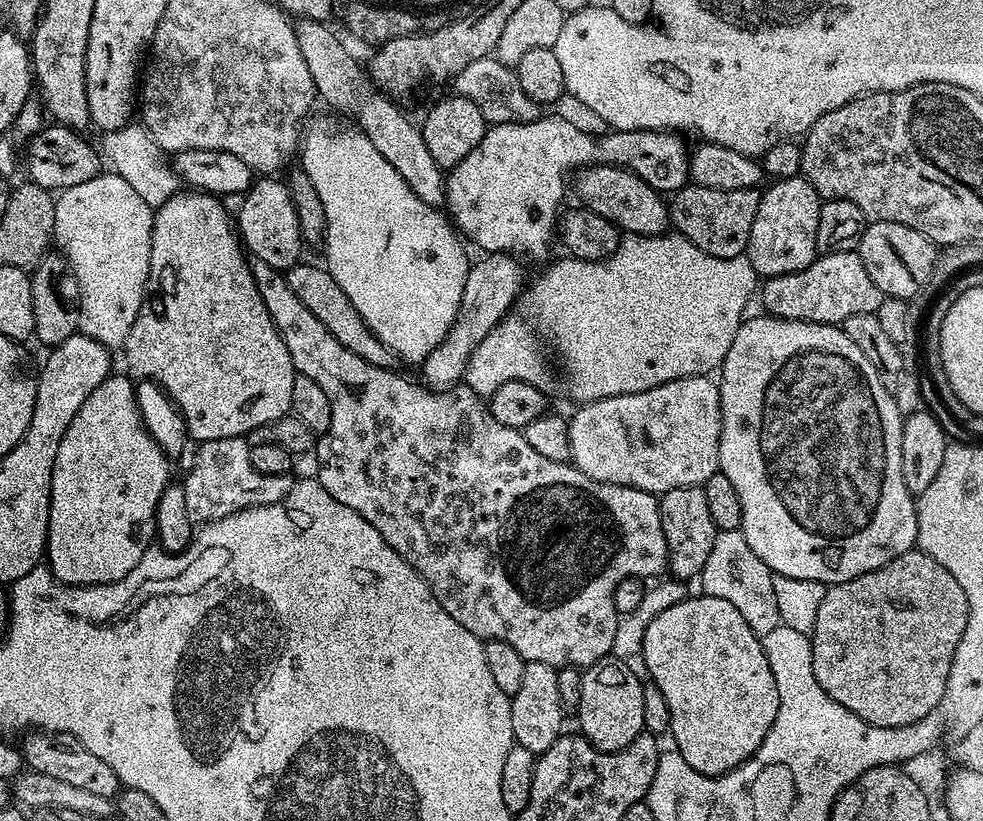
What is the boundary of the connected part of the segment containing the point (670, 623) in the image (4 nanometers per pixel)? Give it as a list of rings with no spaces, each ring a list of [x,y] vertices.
[[[705,594],[697,595],[689,595],[682,602],[670,606],[670,610],[662,610],[662,614],[658,614],[658,618],[654,618],[654,622],[650,622],[644,639],[642,661],[644,660],[645,666],[648,667],[647,679],[656,684],[658,690],[662,690],[662,694],[666,698],[666,706],[670,706],[670,722],[672,723],[670,736],[676,739],[675,751],[680,752],[682,758],[686,758],[686,762],[690,762],[690,766],[694,766],[694,770],[698,770],[707,776],[721,776],[732,768],[745,764],[762,746],[762,742],[774,726],[774,718],[778,714],[778,706],[780,705],[778,702],[778,686],[774,682],[774,670],[770,670],[770,662],[764,653],[761,637],[756,636],[754,630],[747,625],[746,619],[742,618],[742,614],[723,598]]]

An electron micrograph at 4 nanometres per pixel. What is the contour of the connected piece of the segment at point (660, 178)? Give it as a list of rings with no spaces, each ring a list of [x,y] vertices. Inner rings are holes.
[[[548,114],[525,124],[491,125],[482,142],[447,173],[444,199],[451,223],[461,237],[469,236],[481,248],[481,253],[540,256],[558,228],[568,171],[570,176],[573,170],[594,164],[626,166],[661,194],[674,194],[689,183],[690,148],[684,145],[683,135],[671,130],[608,130],[605,133],[595,140],[574,121]]]

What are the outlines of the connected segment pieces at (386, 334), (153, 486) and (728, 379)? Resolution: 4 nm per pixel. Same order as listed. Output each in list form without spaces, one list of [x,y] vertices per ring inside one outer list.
[[[313,115],[307,121],[306,127],[303,129],[302,143],[298,149],[298,161],[300,160],[298,164],[309,176],[310,182],[317,190],[318,196],[322,200],[323,209],[326,212],[322,252],[328,259],[326,261],[328,273],[332,275],[334,282],[338,282],[338,286],[342,286],[342,294],[346,294],[346,298],[350,298],[350,302],[362,318],[362,322],[391,350],[393,357],[400,359],[401,356],[402,359],[419,365],[446,338],[446,334],[458,314],[458,306],[462,302],[462,286],[466,286],[470,259],[468,260],[463,246],[460,245],[462,243],[461,237],[457,235],[453,225],[443,215],[441,215],[442,217],[439,216],[441,213],[437,209],[431,208],[426,202],[422,202],[422,198],[418,198],[414,194],[414,190],[410,190],[410,186],[406,186],[402,174],[398,174],[398,170],[394,170],[394,166],[390,166],[390,162],[386,162],[386,158],[382,158],[382,154],[378,154],[378,150],[374,150],[374,142],[370,142],[370,138],[366,138],[363,132],[353,130],[351,127],[348,127],[349,129],[343,128],[342,125],[335,124],[331,120],[331,118],[333,119],[331,115],[328,115],[329,117],[315,116]]]
[[[109,374],[102,386],[89,391],[86,402],[74,414],[74,422],[62,434],[62,442],[58,442],[50,490],[46,563],[52,569],[53,578],[61,584],[109,584],[126,578],[153,543],[155,511],[164,488],[170,483],[170,460],[144,425],[135,400],[136,384],[127,375],[116,375]]]
[[[759,314],[749,315],[740,325],[738,334],[734,334],[734,342],[730,342],[730,350],[726,350],[726,358],[718,369],[720,385],[720,413],[722,414],[722,430],[720,431],[720,471],[730,478],[734,491],[738,494],[738,502],[742,502],[742,522],[739,529],[743,532],[751,550],[778,576],[786,578],[810,578],[814,582],[822,582],[825,586],[841,584],[850,578],[858,578],[870,570],[878,570],[886,566],[898,554],[906,554],[916,548],[918,534],[918,518],[916,517],[916,500],[912,491],[902,479],[902,426],[901,416],[895,398],[886,387],[876,367],[850,342],[843,327],[834,324],[815,324],[814,322],[798,322],[777,316]]]

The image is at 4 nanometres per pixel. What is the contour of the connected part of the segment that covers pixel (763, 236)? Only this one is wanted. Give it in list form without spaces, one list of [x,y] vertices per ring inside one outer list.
[[[800,174],[777,179],[763,189],[758,202],[758,214],[754,214],[754,226],[750,229],[746,253],[757,277],[794,274],[798,270],[806,270],[806,266],[816,261],[816,235],[821,203],[822,198],[814,190],[812,183]]]

